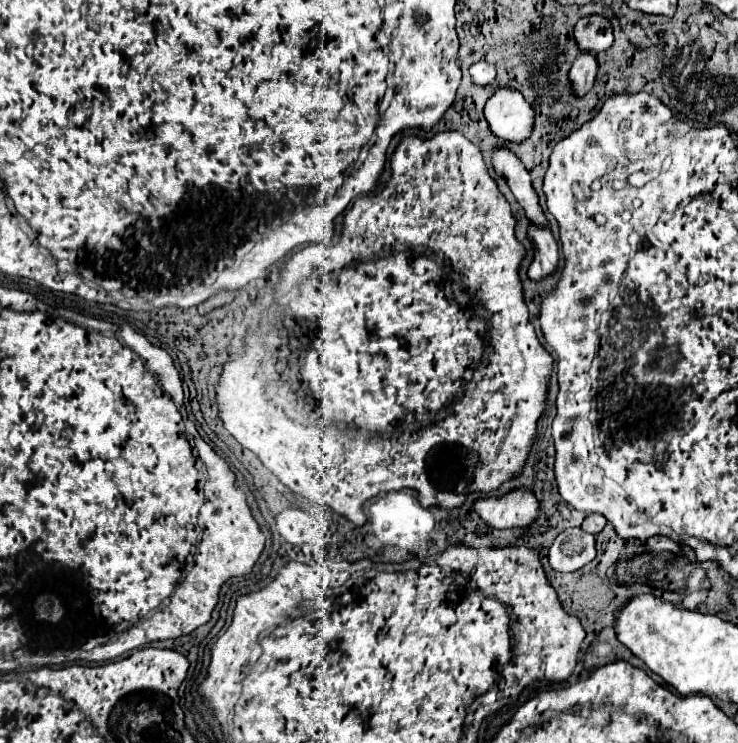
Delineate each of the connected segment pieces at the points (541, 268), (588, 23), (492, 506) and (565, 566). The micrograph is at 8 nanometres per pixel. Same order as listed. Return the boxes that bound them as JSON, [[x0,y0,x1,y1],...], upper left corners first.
[[528,225,560,281],[574,15,612,53],[474,491,540,529],[548,527,596,571]]

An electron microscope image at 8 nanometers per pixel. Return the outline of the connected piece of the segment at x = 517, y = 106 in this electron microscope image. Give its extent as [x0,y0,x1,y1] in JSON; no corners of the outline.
[484,89,536,143]

